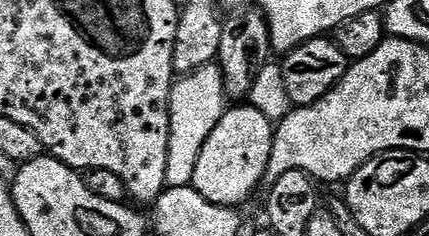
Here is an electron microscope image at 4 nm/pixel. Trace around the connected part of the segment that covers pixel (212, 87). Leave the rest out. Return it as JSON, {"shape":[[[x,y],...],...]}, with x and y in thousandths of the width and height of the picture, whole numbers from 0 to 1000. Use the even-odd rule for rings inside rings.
{"shape":[[[497,267],[422,322],[403,356],[396,419],[396,640],[387,674],[389,797],[413,801],[448,780],[452,708],[462,708],[462,657],[490,555],[499,555],[508,504],[517,504],[524,458],[522,326],[510,271]]]}

